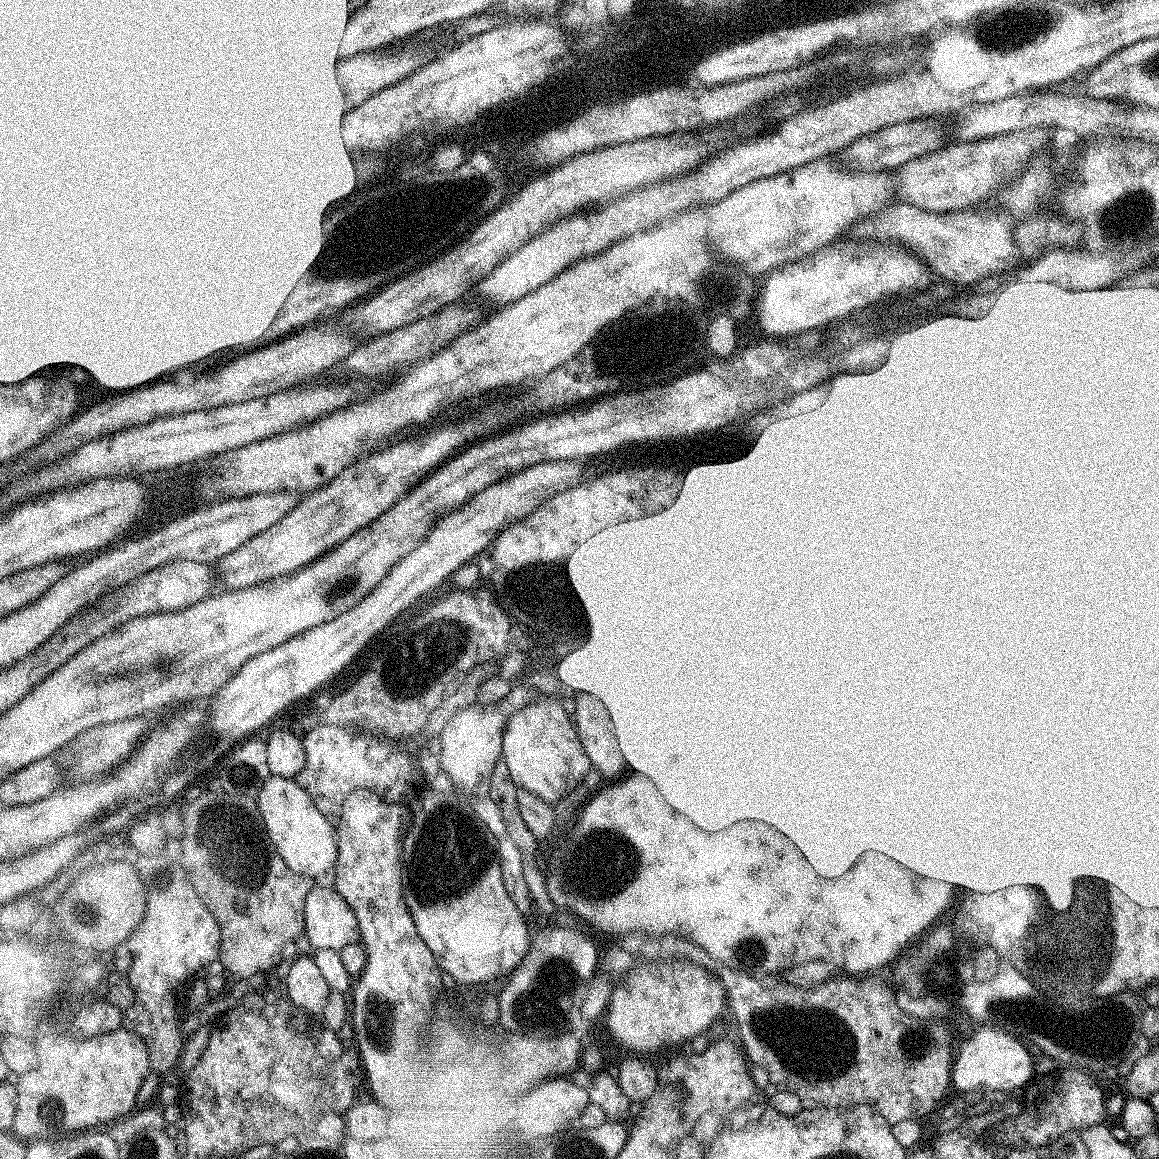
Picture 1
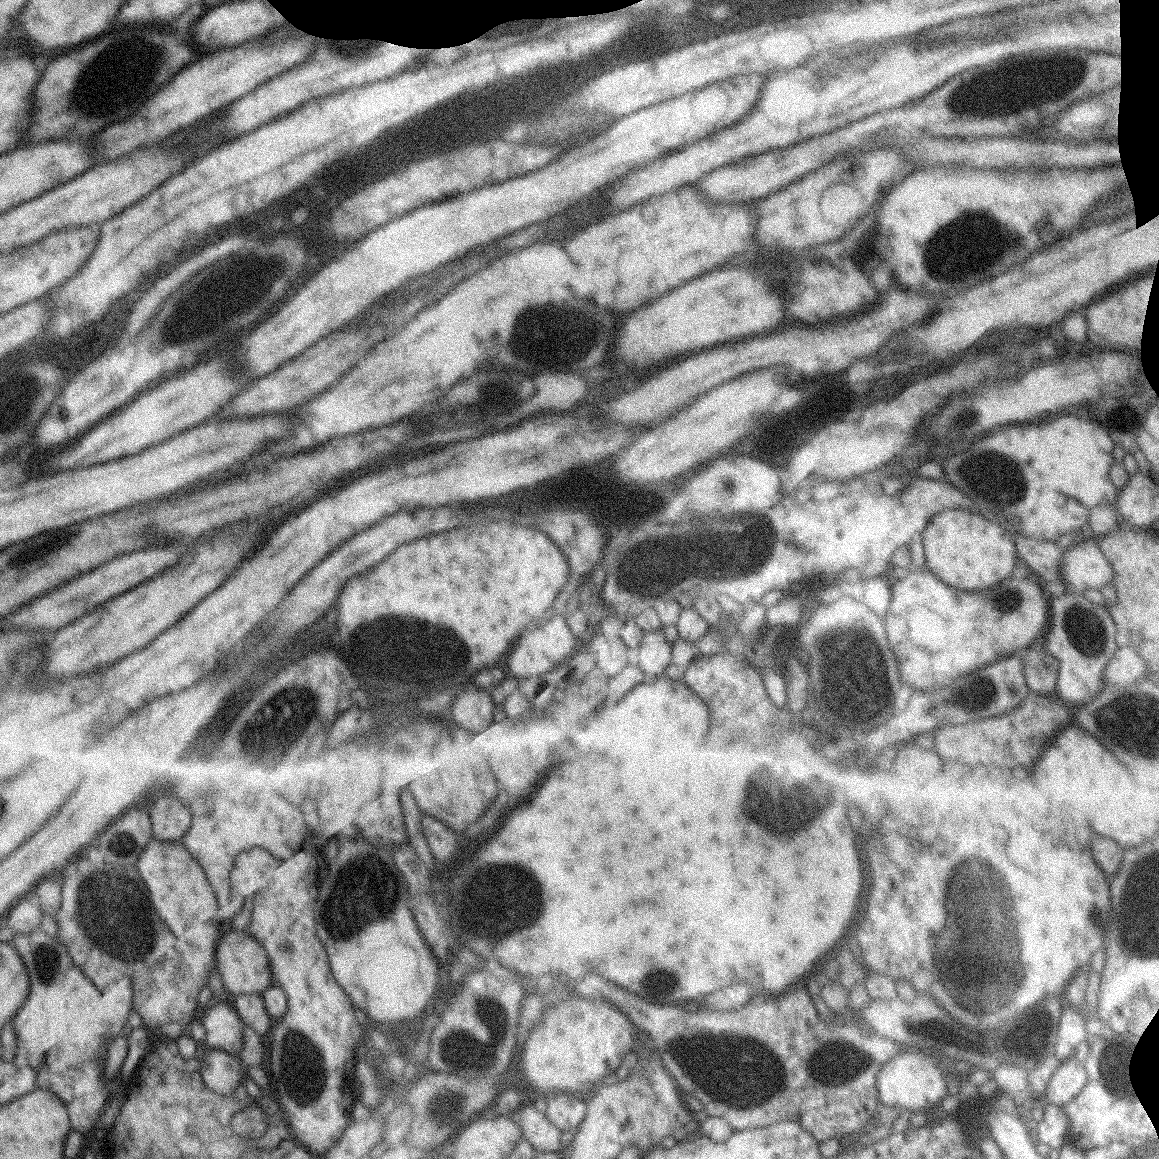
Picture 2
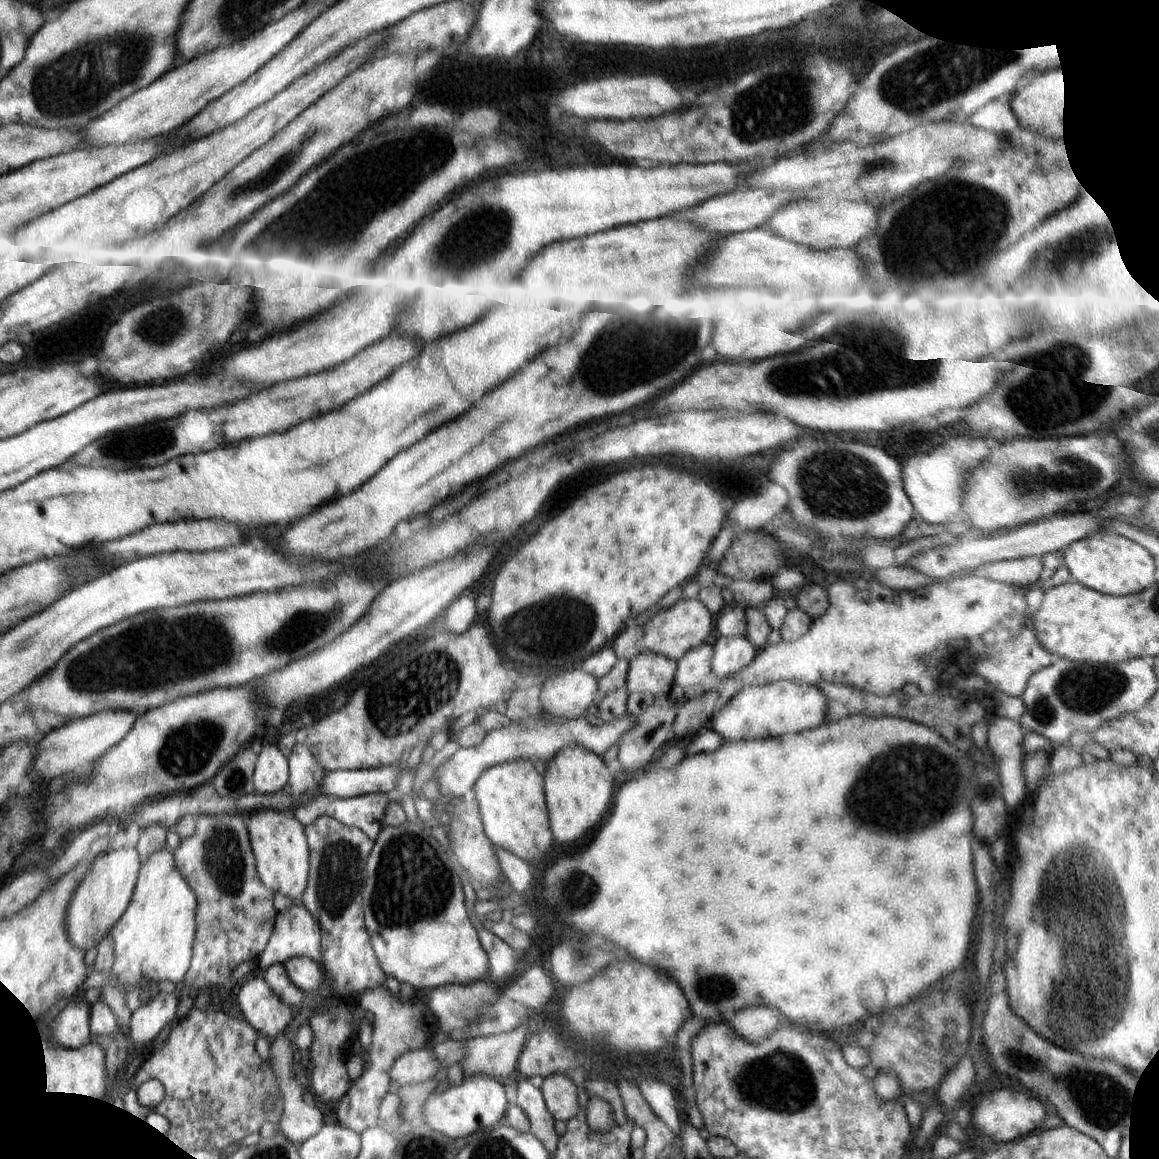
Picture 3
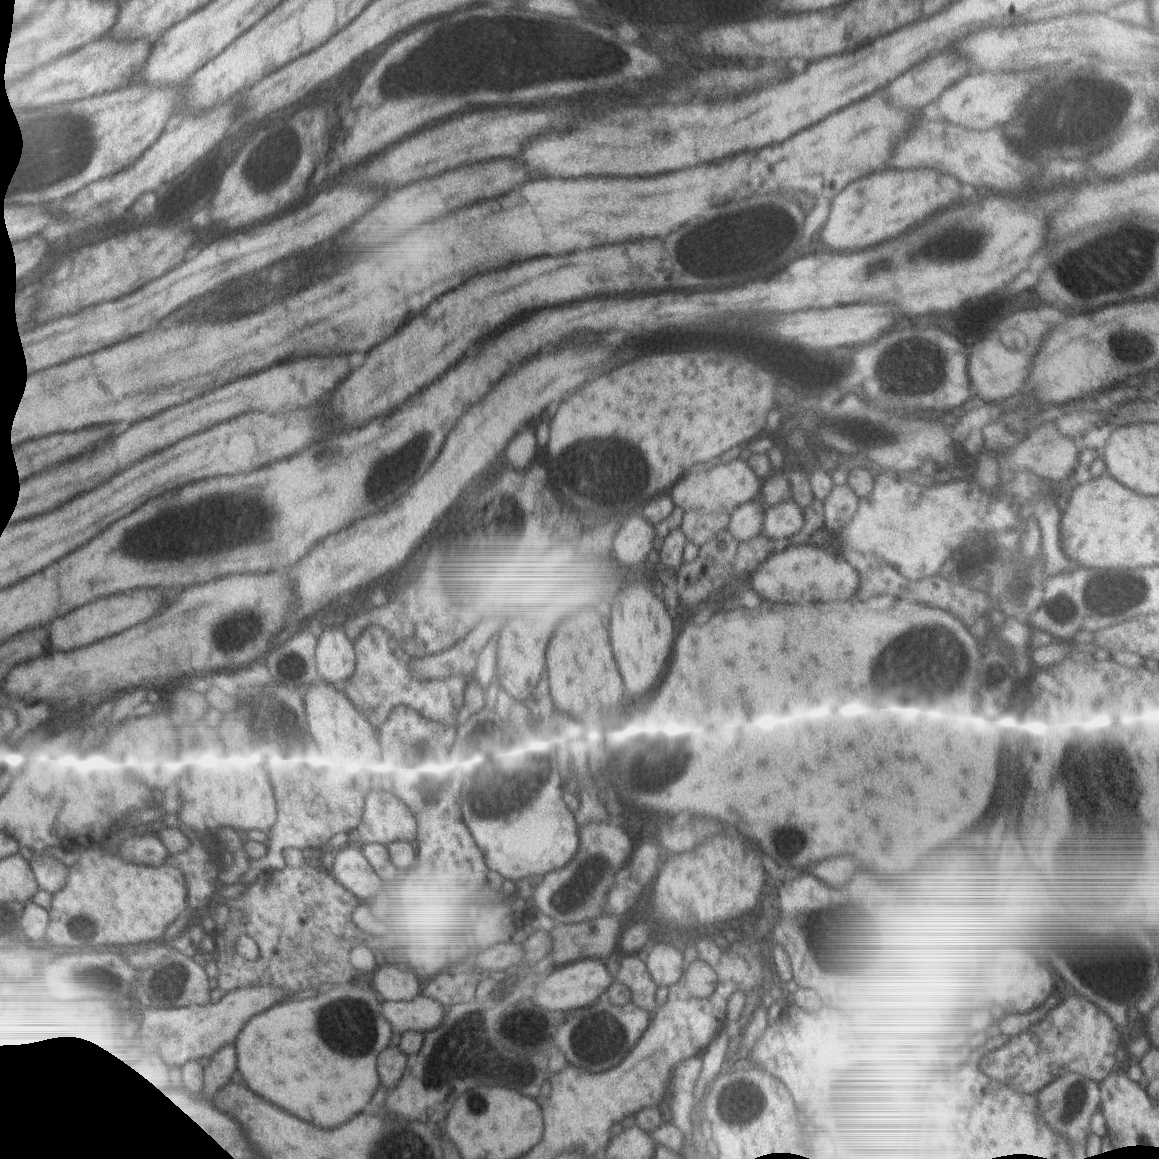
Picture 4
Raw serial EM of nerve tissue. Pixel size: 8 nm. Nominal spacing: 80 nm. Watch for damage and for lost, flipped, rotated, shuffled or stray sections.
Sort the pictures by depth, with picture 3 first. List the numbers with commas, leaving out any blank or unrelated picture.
3, 4, 1, 2

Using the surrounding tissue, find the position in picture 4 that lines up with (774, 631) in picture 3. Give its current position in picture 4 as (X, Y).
(820, 504)

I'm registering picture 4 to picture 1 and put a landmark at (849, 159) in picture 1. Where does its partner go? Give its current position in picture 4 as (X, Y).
(924, 82)

